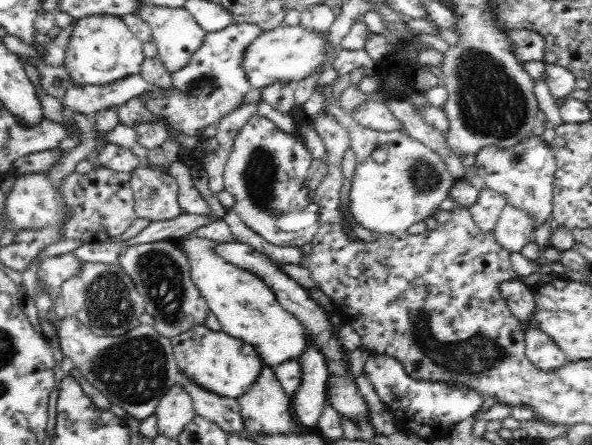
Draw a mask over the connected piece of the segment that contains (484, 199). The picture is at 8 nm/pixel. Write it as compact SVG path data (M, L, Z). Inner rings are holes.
M485 187L479 193L473 206L468 207L474 223L485 232L492 232L497 219L508 202L505 197Z

